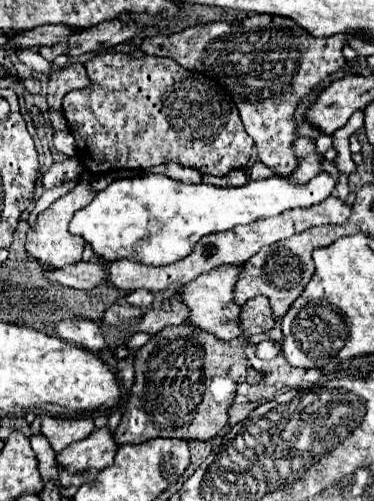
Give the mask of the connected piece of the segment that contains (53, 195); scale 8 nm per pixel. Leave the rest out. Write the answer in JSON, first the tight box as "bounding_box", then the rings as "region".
{"bounding_box":[28,181,76,225],"region":[[[70,181],[70,183],[64,183],[64,185],[60,185],[60,189],[52,189],[52,191],[44,191],[42,193],[42,197],[36,201],[36,207],[32,209],[32,213],[28,215],[28,223],[30,225],[34,225],[34,221],[36,221],[36,217],[40,215],[40,211],[44,211],[54,199],[58,199],[60,195],[64,195],[64,193],[68,193],[68,189],[72,189],[72,185],[76,185],[76,181]]]}

